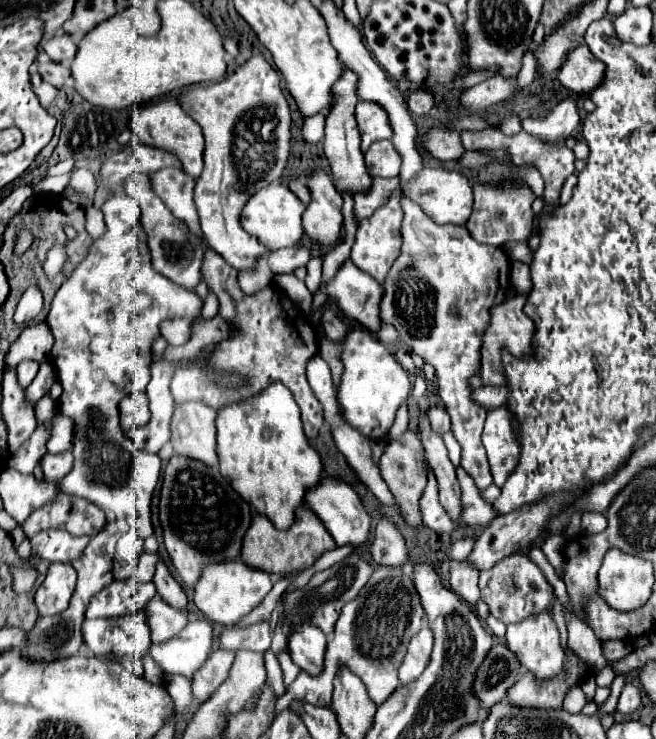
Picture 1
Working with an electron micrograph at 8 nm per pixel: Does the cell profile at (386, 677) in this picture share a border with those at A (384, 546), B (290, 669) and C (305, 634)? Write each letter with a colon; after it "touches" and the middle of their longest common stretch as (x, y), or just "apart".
A: touches (391, 566)
B: touches (293, 681)
C: touches (322, 664)

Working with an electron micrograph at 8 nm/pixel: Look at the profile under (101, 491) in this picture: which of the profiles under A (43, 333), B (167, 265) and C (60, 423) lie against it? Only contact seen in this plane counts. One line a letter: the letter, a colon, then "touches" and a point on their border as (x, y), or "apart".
A: touches (51, 333)
B: touches (157, 270)
C: touches (73, 427)

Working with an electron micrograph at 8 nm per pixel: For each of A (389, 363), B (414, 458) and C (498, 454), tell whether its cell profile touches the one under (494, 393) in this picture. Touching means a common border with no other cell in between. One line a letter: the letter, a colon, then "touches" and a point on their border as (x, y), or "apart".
A: apart
B: apart
C: touches (495, 408)

